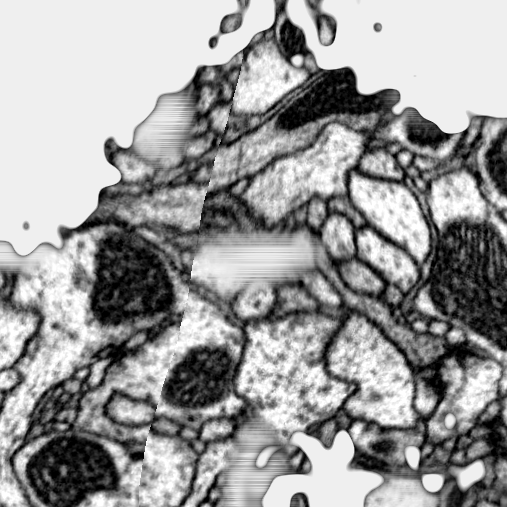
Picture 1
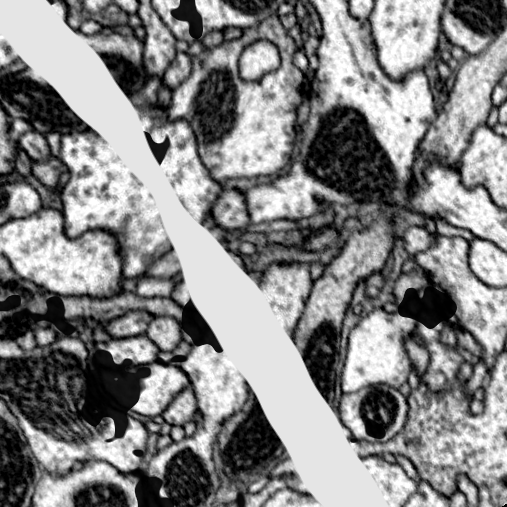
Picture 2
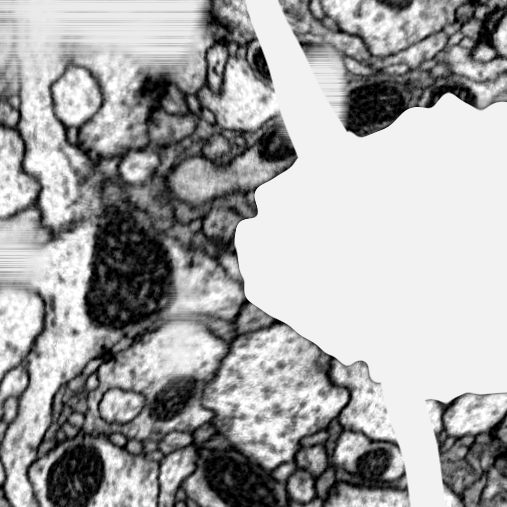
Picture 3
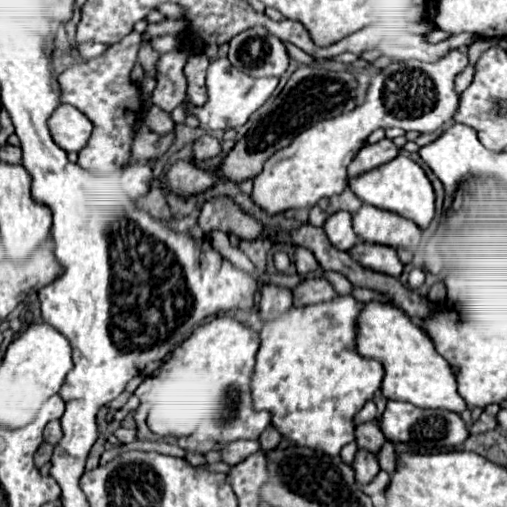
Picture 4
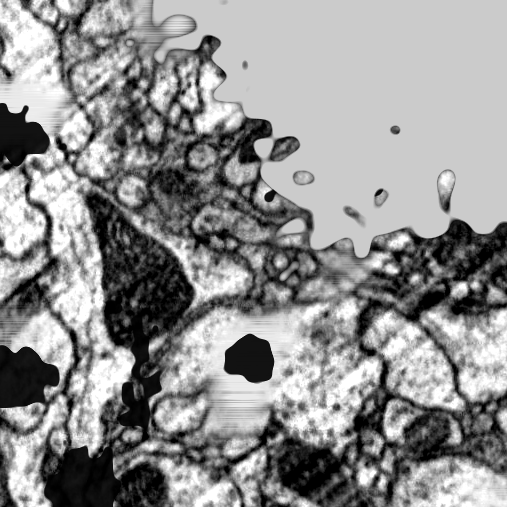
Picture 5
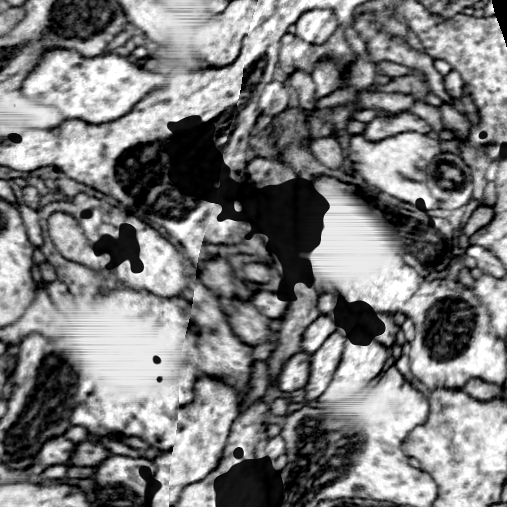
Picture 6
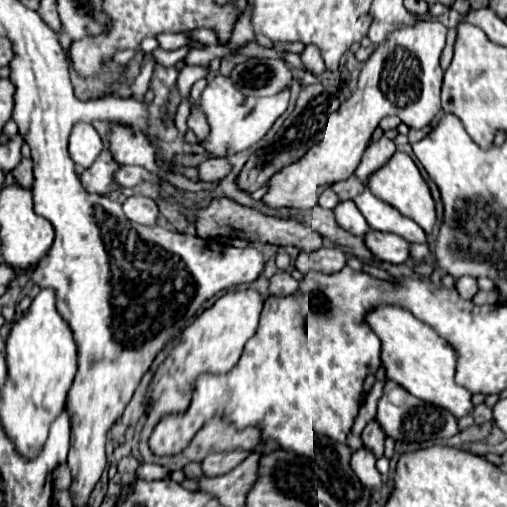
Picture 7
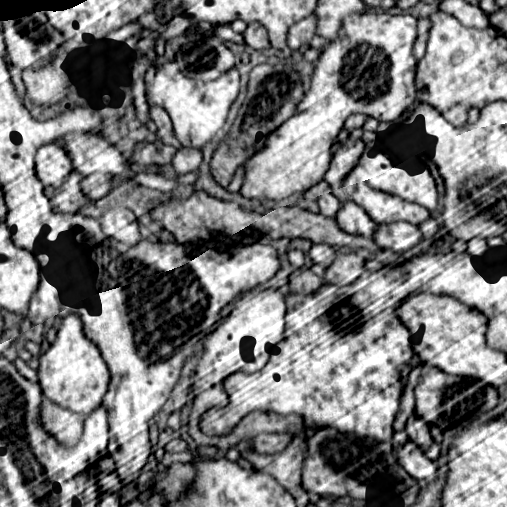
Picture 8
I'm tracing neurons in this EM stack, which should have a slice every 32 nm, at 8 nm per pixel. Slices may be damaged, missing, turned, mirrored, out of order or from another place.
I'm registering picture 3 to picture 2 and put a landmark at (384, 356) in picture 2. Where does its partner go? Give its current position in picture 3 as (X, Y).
(239, 91)

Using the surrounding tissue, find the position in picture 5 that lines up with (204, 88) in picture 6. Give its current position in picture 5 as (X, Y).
(66, 254)

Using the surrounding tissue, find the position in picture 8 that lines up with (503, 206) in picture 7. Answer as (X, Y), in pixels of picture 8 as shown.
(501, 170)

